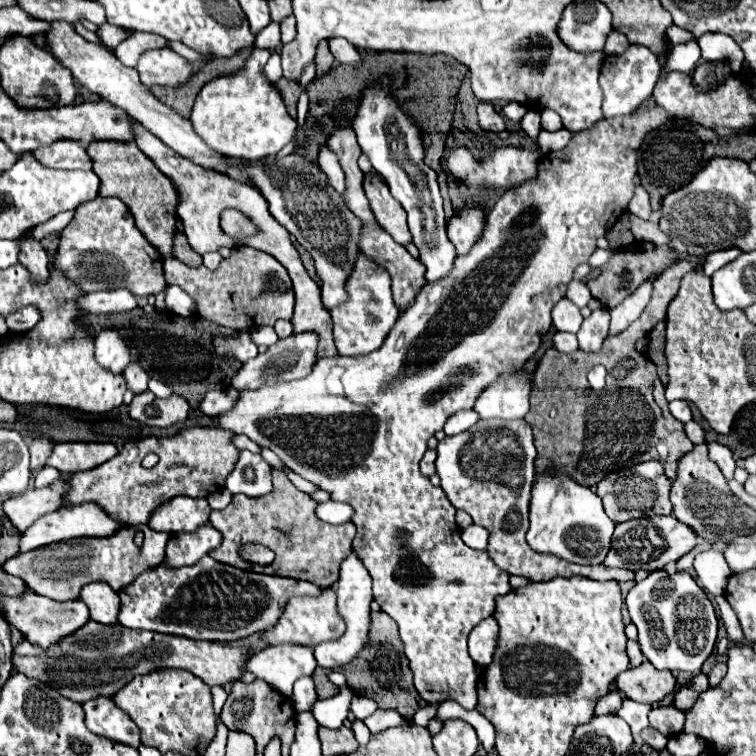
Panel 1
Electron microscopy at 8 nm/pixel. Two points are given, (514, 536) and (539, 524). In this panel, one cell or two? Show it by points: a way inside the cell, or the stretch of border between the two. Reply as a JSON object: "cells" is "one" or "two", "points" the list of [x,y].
{"cells":"two","points":[[536,475],[530,501],[529,529],[525,536],[528,545],[538,553],[555,555],[570,563],[585,566],[603,564]]}

